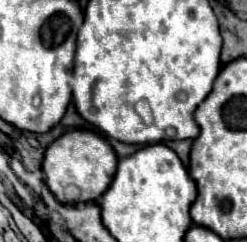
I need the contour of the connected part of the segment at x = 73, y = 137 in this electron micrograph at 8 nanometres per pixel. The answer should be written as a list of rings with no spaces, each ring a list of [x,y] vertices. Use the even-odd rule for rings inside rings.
[[[71,130],[57,138],[45,152],[43,172],[47,176],[47,186],[61,204],[73,202],[95,202],[105,194],[117,170],[117,154],[101,134],[91,130]],[[67,186],[75,186],[75,194],[67,194]]]

